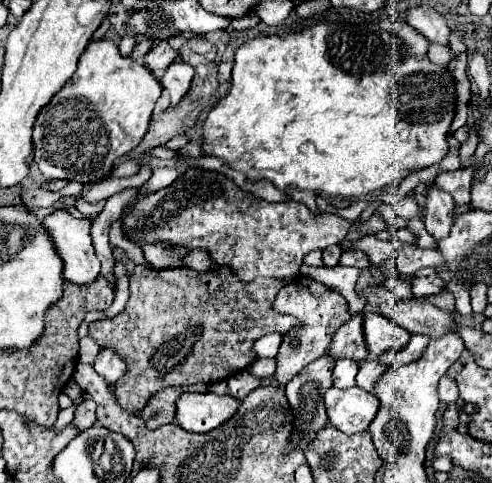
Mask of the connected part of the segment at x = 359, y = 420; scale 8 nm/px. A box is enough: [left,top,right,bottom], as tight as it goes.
[325,385,379,433]

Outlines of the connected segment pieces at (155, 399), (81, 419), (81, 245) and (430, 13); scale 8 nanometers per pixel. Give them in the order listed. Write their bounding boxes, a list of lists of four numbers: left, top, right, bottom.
[[141,383,207,429],[71,399,95,431],[43,207,99,285],[407,5,451,45]]

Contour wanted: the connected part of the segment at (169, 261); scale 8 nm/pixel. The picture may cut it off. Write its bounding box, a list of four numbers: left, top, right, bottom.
[143,243,175,267]

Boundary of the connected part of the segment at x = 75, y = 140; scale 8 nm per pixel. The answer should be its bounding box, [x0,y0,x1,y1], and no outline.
[33,41,161,183]

